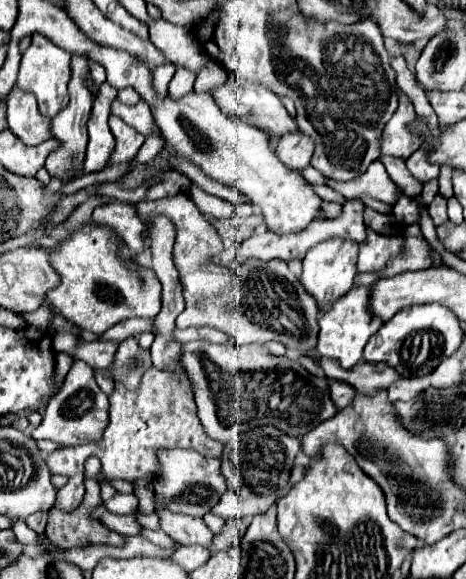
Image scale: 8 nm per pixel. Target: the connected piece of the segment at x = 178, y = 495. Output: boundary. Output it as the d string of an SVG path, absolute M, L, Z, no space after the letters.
M191 449L159 451L161 475L155 479L155 493L163 497L163 505L173 513L203 517L203 505L211 505L211 497L221 497L227 491L227 479L221 473L221 459L203 457Z

